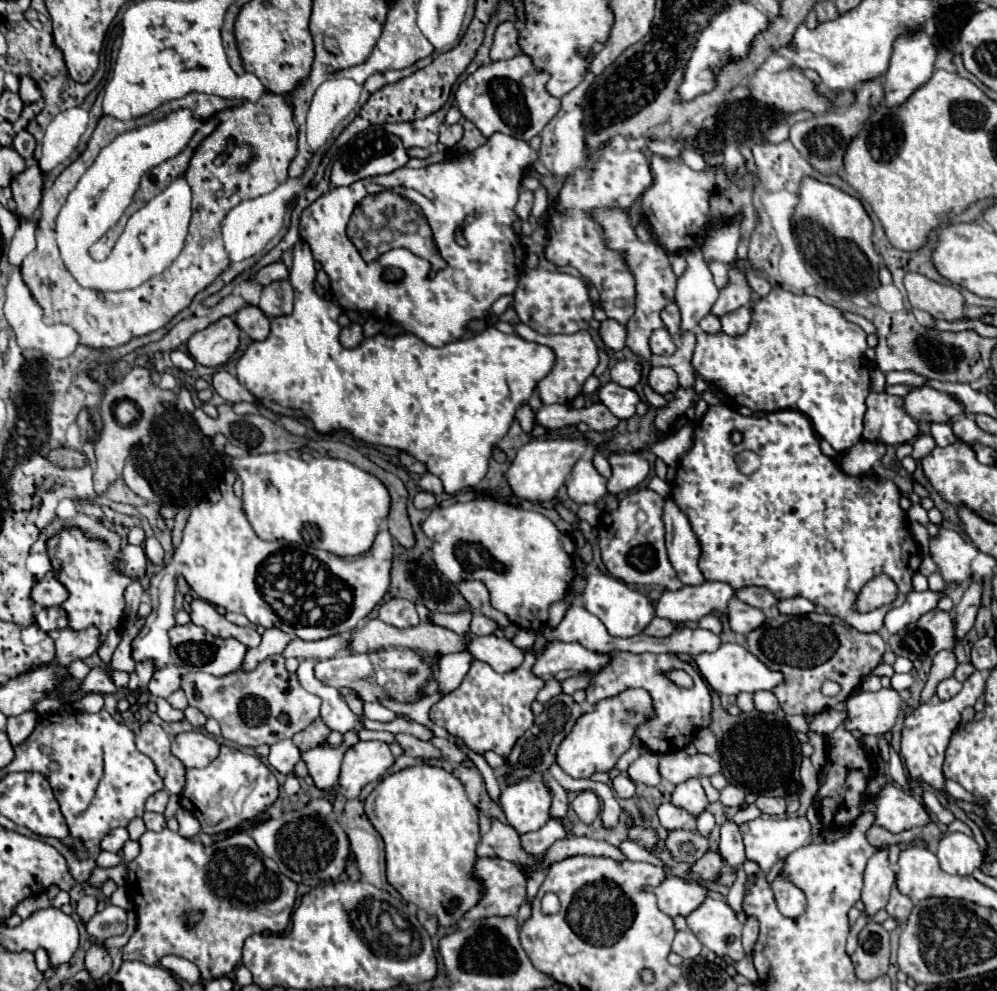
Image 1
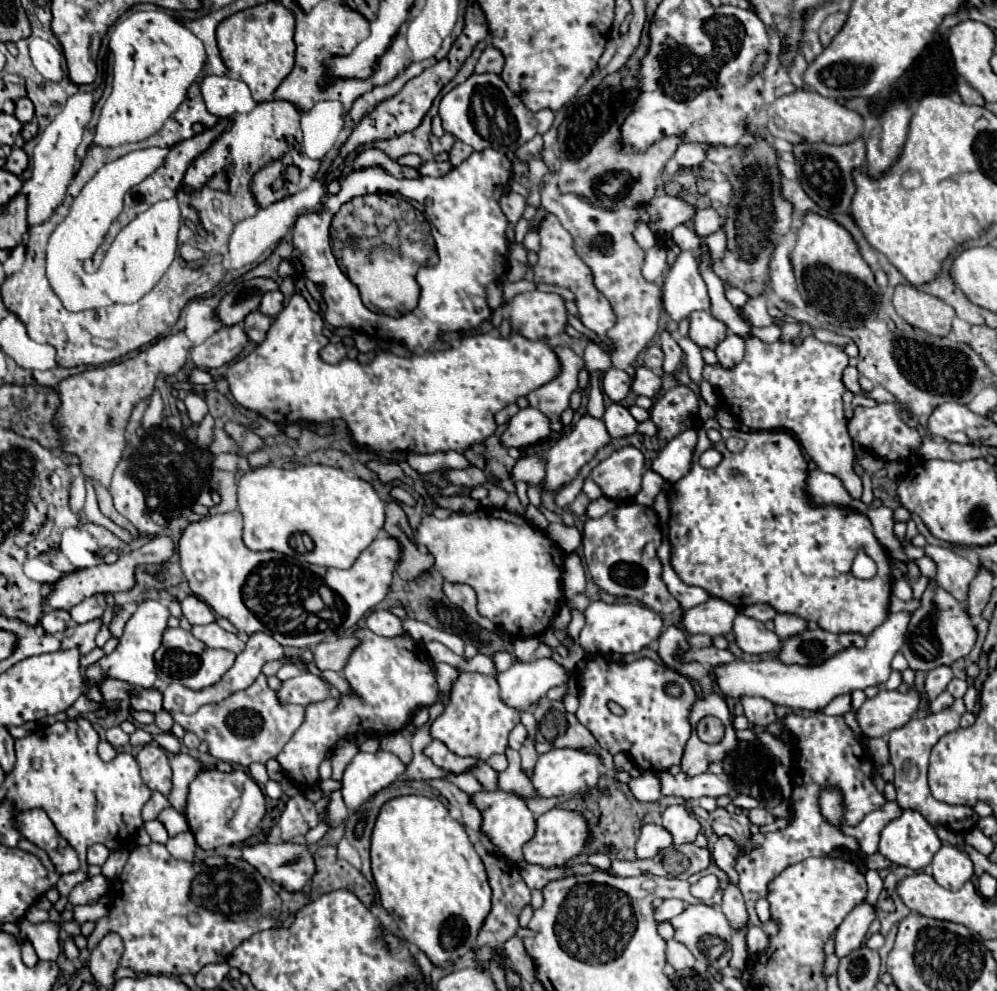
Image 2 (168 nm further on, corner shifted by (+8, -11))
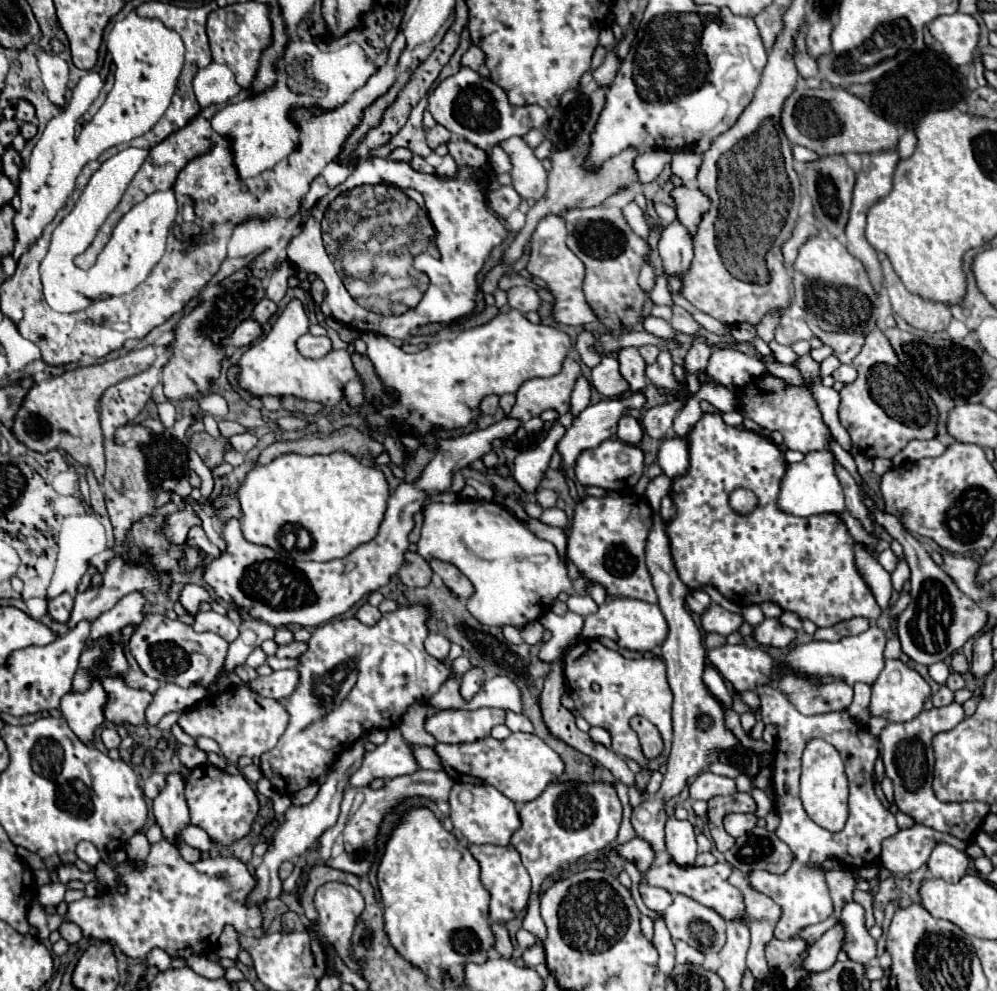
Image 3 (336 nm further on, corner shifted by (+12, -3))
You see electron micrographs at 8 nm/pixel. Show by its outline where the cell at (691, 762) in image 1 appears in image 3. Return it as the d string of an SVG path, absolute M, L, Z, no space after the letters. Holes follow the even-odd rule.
M702 772L692 784L690 784L690 798L694 800L710 800L712 796L728 796L736 792L736 784L732 778L726 776L718 776L708 772Z

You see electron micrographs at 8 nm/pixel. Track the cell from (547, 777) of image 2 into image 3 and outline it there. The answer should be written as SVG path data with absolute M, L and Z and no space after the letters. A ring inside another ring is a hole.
M516 732L506 740L494 740L492 736L466 744L436 744L436 754L440 756L442 768L454 782L470 784L490 784L506 794L516 804L530 802L538 798L550 782L564 774L564 760L556 754L544 740L534 734Z

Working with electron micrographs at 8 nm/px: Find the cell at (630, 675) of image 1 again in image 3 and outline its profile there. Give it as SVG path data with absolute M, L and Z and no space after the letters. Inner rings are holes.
M580 640L578 644L574 644L566 654L564 654L564 674L568 680L568 694L572 696L580 716L590 724L590 726L602 726L610 732L612 736L612 750L616 754L622 754L624 758L632 758L636 760L642 768L650 768L650 770L658 770L658 766L666 764L668 754L670 754L670 742L672 742L672 690L668 686L666 680L666 664L662 658L624 658L622 654L618 654L616 650L610 650L606 646L602 646L598 640ZM592 684L598 684L600 690L594 692ZM632 716L642 716L646 720L650 720L664 742L664 750L660 756L656 758L646 758L640 746L640 738L638 734L630 728L630 718Z

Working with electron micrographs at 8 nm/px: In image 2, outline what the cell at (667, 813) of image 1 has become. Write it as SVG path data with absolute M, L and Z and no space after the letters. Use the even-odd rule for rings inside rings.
M646 824L640 832L640 838L636 840L636 856L638 860L644 858L654 858L660 850L672 846L672 836L668 830L656 824Z

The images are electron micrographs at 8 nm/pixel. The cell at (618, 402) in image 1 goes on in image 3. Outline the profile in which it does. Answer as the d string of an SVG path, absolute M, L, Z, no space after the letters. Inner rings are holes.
M622 416L618 420L618 438L622 442L628 442L628 444L638 444L642 440L642 426L638 420L634 420L632 416Z

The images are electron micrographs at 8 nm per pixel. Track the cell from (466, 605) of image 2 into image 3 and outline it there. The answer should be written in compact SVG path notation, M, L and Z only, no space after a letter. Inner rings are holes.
M432 560L430 562L432 570L444 580L444 584L450 588L452 594L456 594L458 598L470 598L474 594L474 586L468 582L468 578L452 564L446 564L442 560Z

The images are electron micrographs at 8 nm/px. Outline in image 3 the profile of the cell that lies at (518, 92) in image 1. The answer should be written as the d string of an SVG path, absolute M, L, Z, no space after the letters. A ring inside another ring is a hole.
M462 68L454 76L442 80L428 98L428 110L438 124L482 150L490 150L512 136L524 136L532 128L542 128L548 120L542 106L512 106L504 88L494 84L490 78L480 76L472 68Z

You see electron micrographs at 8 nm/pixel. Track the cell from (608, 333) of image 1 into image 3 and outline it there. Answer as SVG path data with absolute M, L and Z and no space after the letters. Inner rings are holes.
M580 376L576 386L574 386L574 392L572 392L570 410L574 416L578 416L588 404L590 404L590 382L584 376Z

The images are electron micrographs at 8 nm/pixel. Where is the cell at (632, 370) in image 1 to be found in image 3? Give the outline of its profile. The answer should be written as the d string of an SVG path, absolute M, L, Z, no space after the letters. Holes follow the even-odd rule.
M604 356L596 368L592 368L592 386L606 398L616 398L628 390L628 382L620 374L620 364L612 356Z

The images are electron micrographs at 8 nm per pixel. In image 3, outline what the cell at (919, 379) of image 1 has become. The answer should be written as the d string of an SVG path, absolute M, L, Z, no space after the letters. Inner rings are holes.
M842 364L842 366L834 372L834 380L838 380L838 382L846 382L846 384L854 382L854 380L856 380L856 368L854 368L854 366L846 366L846 364Z

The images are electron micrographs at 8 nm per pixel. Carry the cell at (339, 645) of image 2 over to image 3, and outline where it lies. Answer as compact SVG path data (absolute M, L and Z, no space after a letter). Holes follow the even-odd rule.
M292 642L288 646L280 646L278 652L276 652L276 658L298 658L300 654L304 654L304 650L308 650L308 646L304 642Z

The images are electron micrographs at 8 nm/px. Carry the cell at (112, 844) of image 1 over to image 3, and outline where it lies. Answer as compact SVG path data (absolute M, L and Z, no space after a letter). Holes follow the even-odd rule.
M80 842L80 846L76 846L76 854L92 868L96 866L96 862L100 862L100 852L96 850L96 846L92 846L92 842Z

